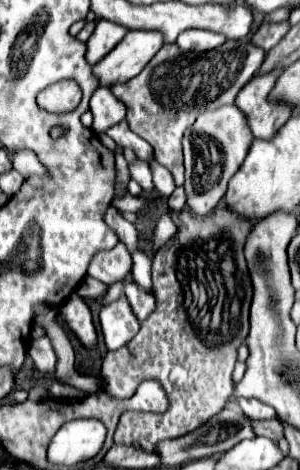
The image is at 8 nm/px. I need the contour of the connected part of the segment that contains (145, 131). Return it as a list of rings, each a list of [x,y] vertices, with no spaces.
[[[226,40],[220,48],[214,48],[208,52],[182,52],[176,44],[164,44],[160,52],[148,62],[148,66],[138,76],[134,76],[128,82],[110,86],[110,90],[120,102],[126,104],[128,108],[126,120],[132,132],[136,132],[138,136],[142,136],[146,142],[154,146],[154,158],[172,172],[176,186],[182,186],[184,184],[184,162],[182,162],[184,132],[194,124],[200,110],[206,108],[208,100],[224,100],[224,104],[234,102],[242,86],[246,86],[246,82],[260,70],[264,58],[266,58],[266,52],[248,40]]]

